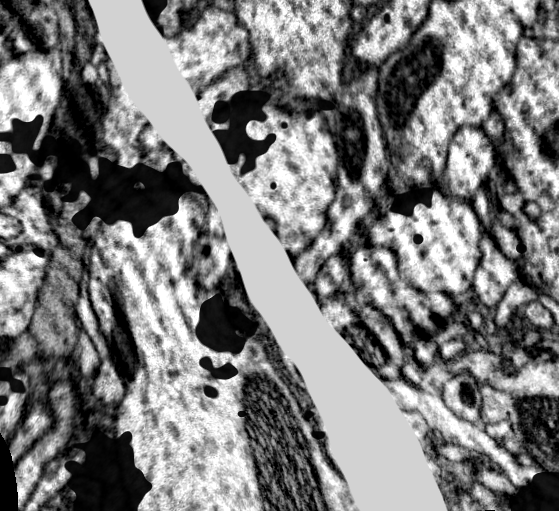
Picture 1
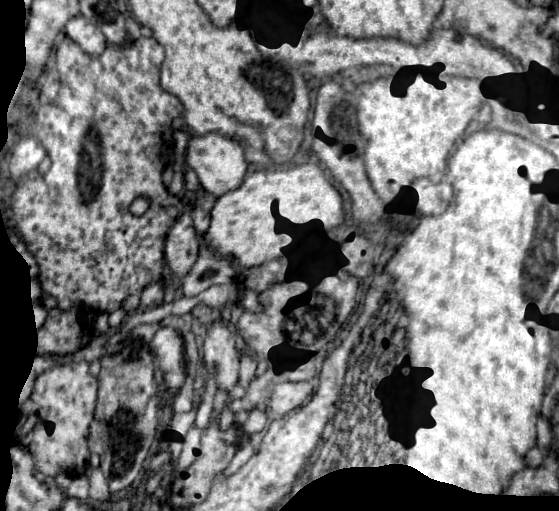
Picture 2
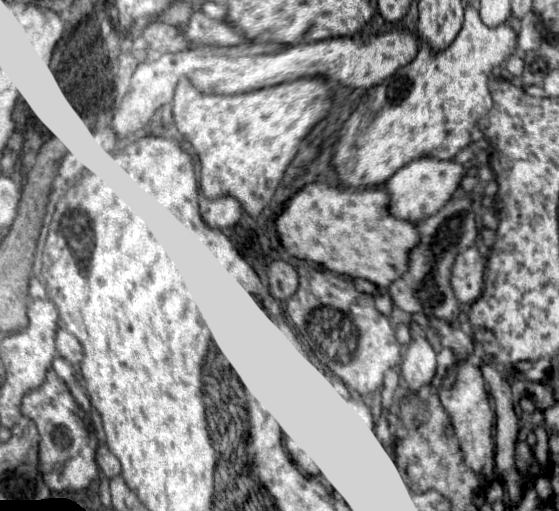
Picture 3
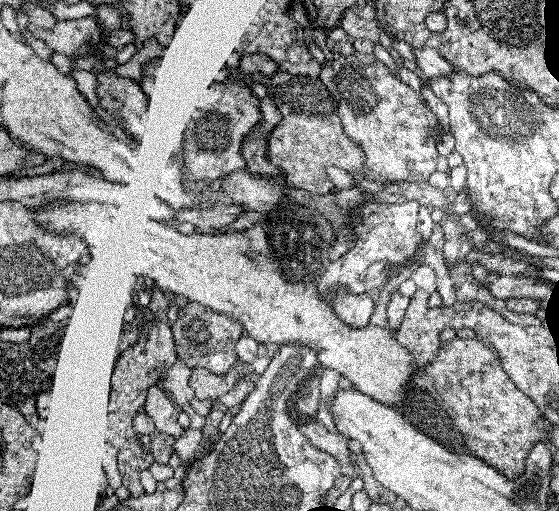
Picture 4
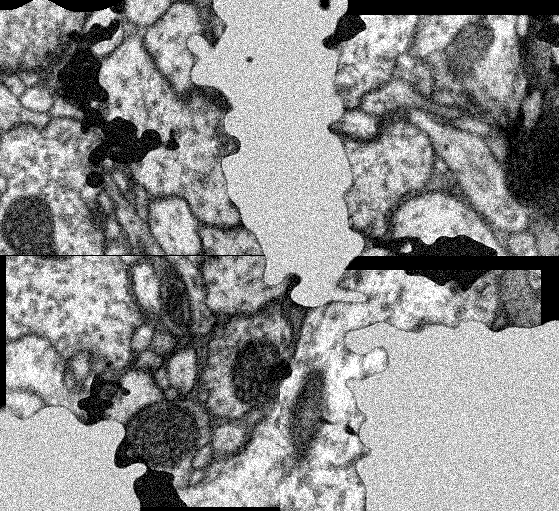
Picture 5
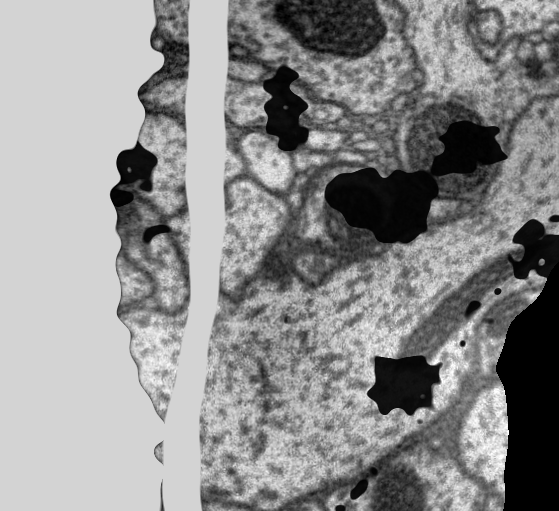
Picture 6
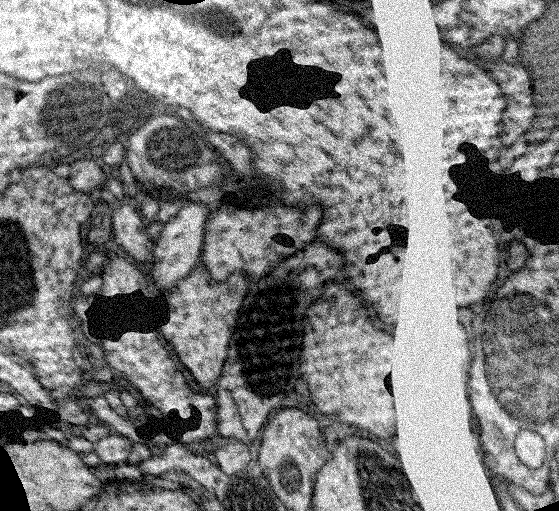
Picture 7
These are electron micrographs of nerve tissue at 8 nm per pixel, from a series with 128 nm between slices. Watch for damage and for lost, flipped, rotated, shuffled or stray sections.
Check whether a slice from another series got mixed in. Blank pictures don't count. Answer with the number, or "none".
4

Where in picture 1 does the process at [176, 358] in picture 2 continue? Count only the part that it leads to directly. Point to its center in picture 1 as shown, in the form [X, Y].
[520, 358]

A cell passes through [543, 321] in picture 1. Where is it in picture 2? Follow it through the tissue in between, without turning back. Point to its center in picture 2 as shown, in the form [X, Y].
[152, 295]

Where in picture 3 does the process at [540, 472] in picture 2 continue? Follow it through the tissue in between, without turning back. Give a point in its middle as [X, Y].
[126, 503]

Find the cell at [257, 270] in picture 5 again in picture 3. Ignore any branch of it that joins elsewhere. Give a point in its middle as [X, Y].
[342, 231]

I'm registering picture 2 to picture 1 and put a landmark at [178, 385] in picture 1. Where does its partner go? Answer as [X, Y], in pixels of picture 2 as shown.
[478, 327]

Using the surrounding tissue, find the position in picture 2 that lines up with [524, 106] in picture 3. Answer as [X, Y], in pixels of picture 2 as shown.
[128, 74]

